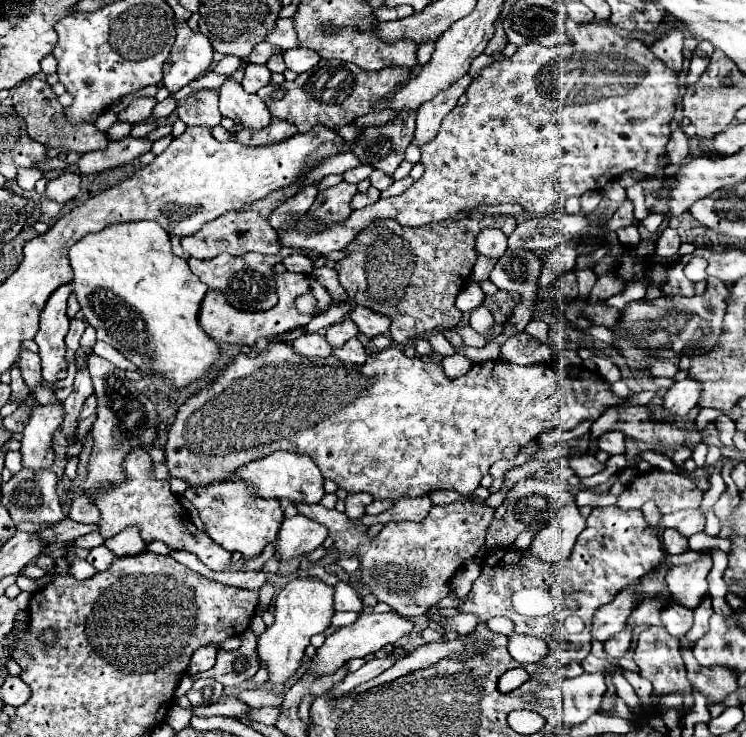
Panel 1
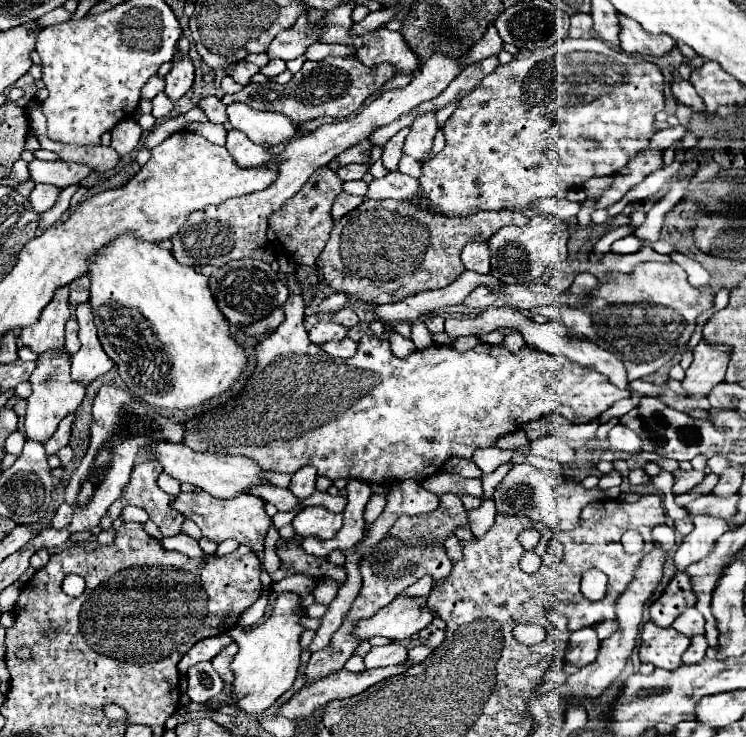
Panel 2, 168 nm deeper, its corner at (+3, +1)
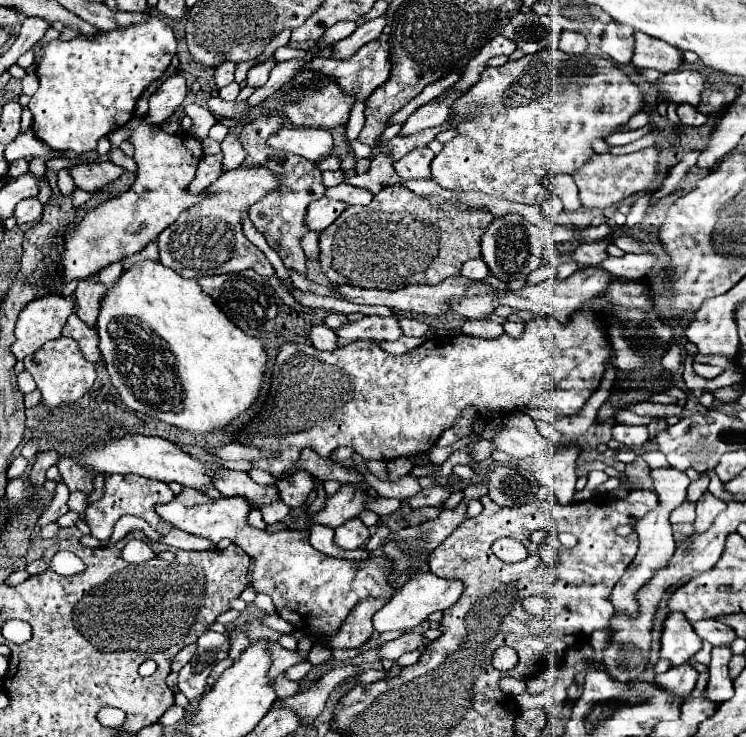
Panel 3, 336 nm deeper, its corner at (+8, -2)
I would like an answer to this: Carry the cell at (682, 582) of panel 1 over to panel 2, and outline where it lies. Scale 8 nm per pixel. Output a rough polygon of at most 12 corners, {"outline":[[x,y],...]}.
{"outline":[[694,516],[674,554],[678,572],[706,558],[730,530],[722,518]]}

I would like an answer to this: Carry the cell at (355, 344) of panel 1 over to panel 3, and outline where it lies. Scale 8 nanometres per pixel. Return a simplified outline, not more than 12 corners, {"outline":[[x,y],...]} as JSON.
{"outline":[[323,323],[313,325],[309,335],[319,351],[335,351],[337,335]]}

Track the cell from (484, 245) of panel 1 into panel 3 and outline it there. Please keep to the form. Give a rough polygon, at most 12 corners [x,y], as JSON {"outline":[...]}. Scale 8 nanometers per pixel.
{"outline":[[471,259],[461,267],[461,275],[481,281],[489,275],[483,259]]}

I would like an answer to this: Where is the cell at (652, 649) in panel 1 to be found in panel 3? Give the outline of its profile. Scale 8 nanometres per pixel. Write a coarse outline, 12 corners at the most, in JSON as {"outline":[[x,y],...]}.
{"outline":[[685,615],[667,617],[661,657],[687,663],[703,647]]}

